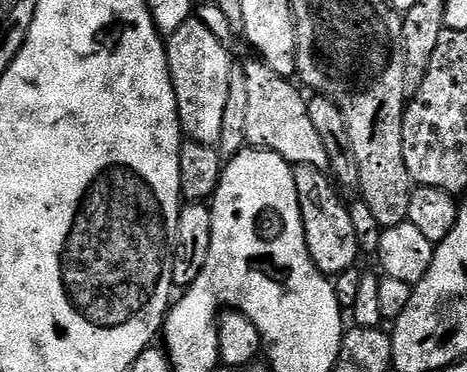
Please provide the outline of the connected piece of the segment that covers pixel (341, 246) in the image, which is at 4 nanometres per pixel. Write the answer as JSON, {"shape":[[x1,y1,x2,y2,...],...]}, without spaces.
{"shape":[[302,163,293,167,293,176,305,226,305,239,309,242,309,252,317,268,326,277,336,277,345,270,356,268,359,263,357,254,363,251,363,240,357,236,354,212,345,208,340,195,342,192,335,186,334,180,322,168]]}

